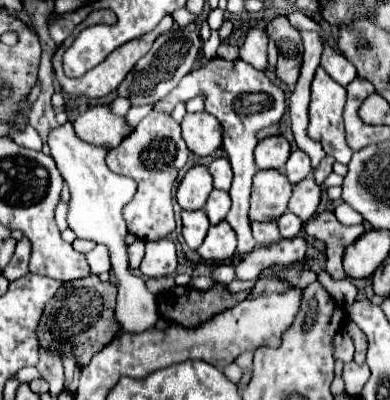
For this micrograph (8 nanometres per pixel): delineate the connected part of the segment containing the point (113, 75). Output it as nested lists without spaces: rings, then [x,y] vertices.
[[[164,16],[162,22],[160,22],[154,30],[150,30],[148,34],[144,34],[144,36],[140,36],[140,38],[136,38],[136,40],[124,44],[124,46],[120,46],[116,52],[112,52],[112,56],[108,56],[108,60],[104,60],[104,62],[98,64],[96,68],[88,70],[88,72],[86,72],[84,76],[80,76],[80,78],[68,78],[68,76],[64,74],[64,70],[62,70],[62,54],[64,54],[64,50],[68,48],[68,42],[62,44],[62,48],[60,48],[60,50],[56,52],[56,56],[52,58],[52,66],[54,66],[56,78],[58,78],[60,86],[62,86],[62,92],[68,94],[68,96],[88,96],[88,98],[104,98],[104,96],[108,96],[110,92],[114,92],[114,90],[120,86],[120,82],[122,82],[122,80],[126,78],[126,74],[134,68],[134,64],[152,48],[154,40],[156,40],[160,34],[168,32],[168,30],[172,28],[172,24],[174,24],[172,16]]]

